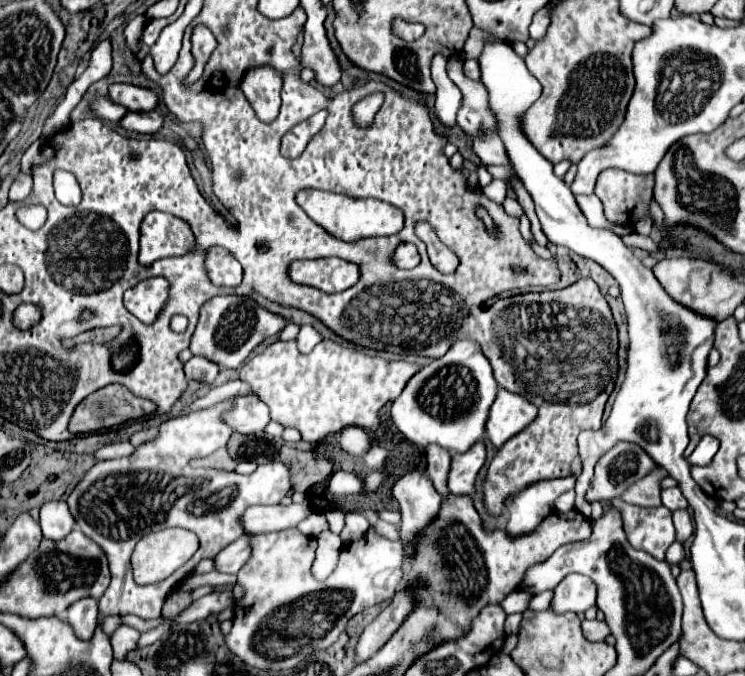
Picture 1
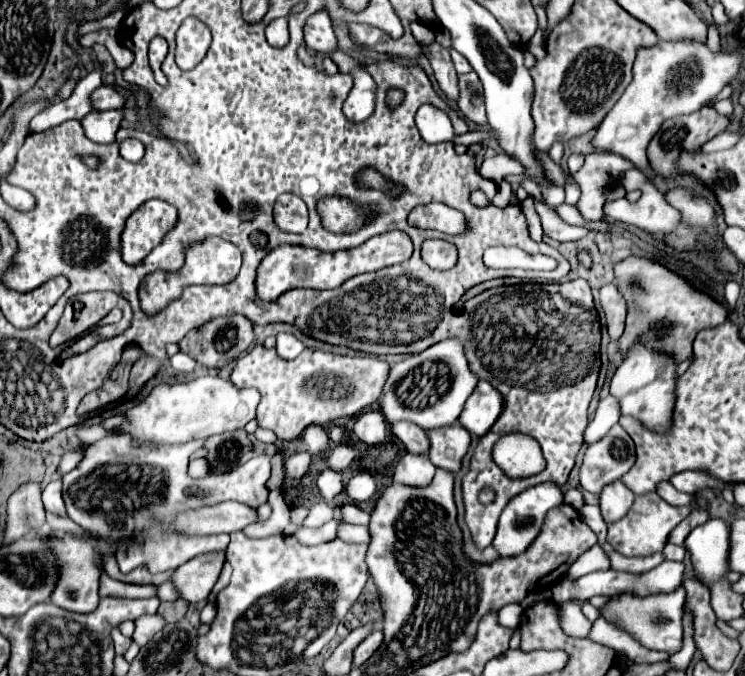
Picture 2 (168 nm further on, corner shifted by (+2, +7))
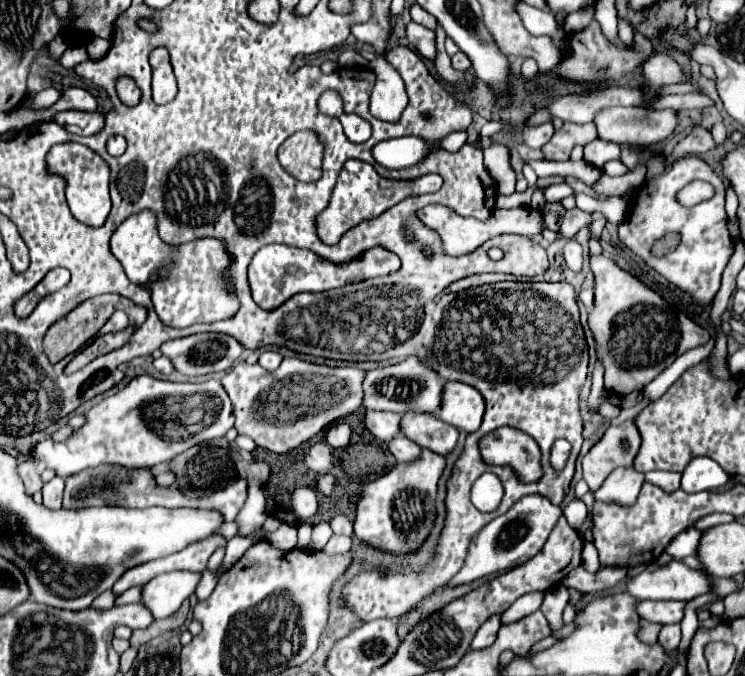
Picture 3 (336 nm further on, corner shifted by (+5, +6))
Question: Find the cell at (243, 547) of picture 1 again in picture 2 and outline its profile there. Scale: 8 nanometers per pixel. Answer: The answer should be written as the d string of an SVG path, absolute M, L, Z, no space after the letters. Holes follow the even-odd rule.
M209 553L191 559L189 563L177 567L169 581L179 593L179 599L189 603L205 601L221 573L225 563L225 553Z

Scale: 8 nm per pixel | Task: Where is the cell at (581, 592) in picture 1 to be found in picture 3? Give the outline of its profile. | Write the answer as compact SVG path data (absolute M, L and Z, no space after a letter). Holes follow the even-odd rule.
M674 560L666 566L650 564L642 574L638 574L626 582L626 592L632 594L636 600L692 600L700 594L710 592L710 584L702 572L692 570L684 562Z

